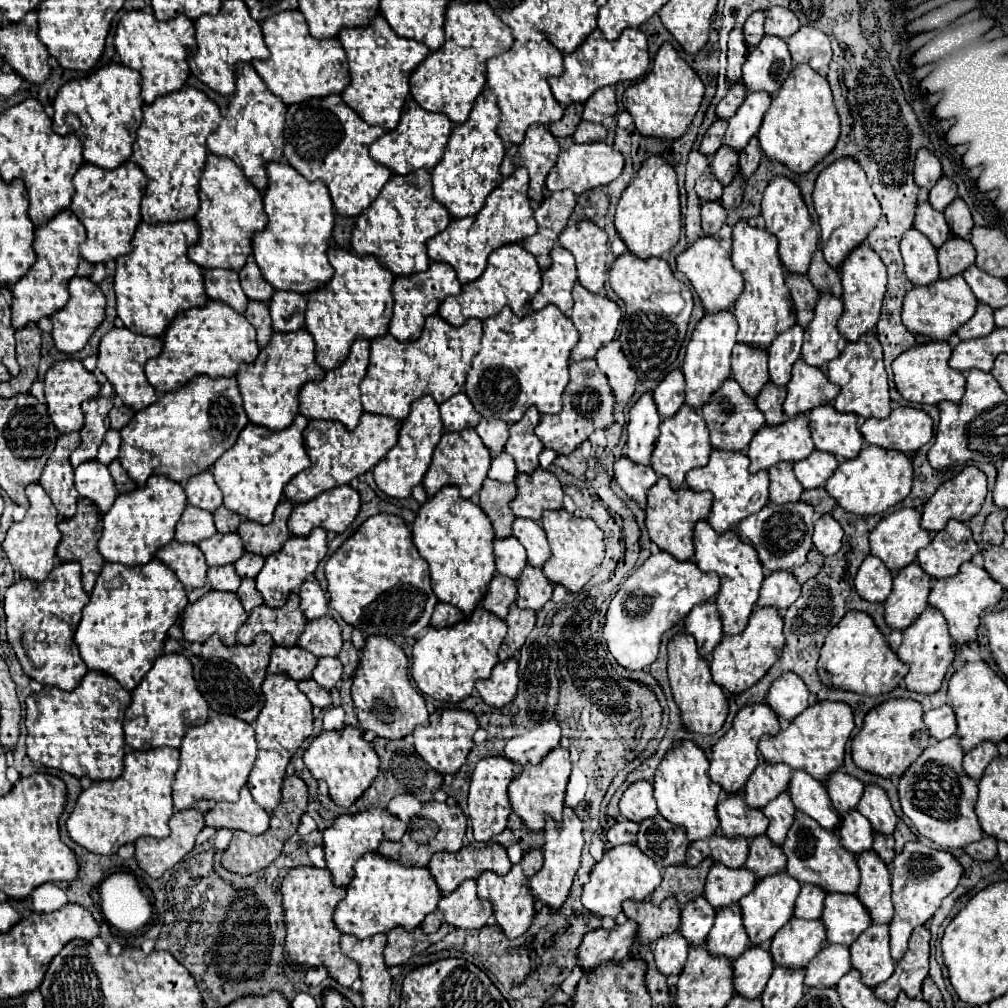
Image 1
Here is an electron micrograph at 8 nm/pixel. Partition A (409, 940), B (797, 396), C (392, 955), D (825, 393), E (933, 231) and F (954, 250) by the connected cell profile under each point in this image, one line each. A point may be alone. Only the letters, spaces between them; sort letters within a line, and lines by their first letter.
A C
B D
E
F

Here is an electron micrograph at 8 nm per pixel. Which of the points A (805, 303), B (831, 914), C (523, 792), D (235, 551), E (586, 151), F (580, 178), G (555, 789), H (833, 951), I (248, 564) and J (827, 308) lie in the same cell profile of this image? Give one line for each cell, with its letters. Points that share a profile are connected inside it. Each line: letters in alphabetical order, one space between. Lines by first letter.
A
B
C G
D
E F
H
I
J

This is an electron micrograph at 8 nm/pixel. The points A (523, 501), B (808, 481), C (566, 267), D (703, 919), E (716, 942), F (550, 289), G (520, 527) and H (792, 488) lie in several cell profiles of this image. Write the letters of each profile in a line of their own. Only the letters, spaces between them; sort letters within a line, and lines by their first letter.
A
B
C F
D
E
G
H

